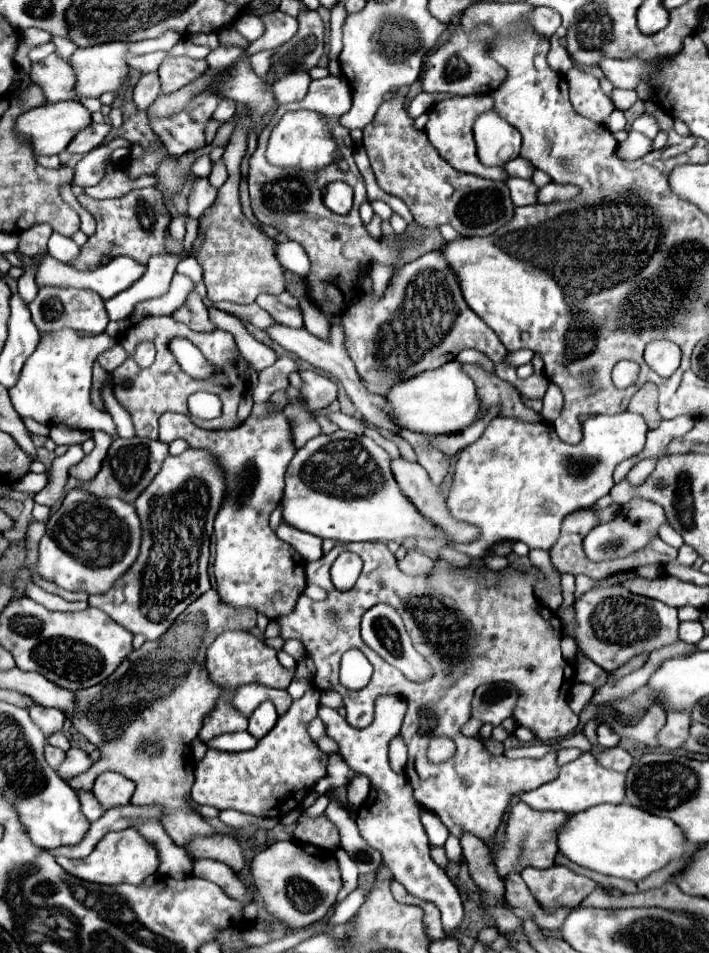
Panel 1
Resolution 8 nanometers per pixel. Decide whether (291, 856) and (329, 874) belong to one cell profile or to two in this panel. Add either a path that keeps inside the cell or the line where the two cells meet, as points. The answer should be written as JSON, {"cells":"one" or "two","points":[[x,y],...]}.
{"cells":"one","points":[[309,873]]}

